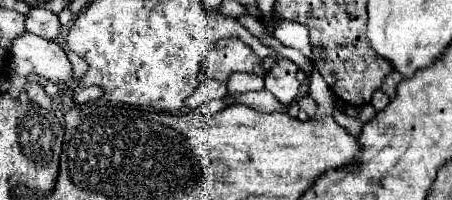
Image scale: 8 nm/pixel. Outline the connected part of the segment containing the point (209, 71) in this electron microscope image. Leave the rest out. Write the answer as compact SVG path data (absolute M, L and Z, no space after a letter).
M237 37L215 41L201 69L209 79L215 79L221 83L227 83L229 75L235 71L265 75L263 61L253 53L253 49L247 43L243 43Z

